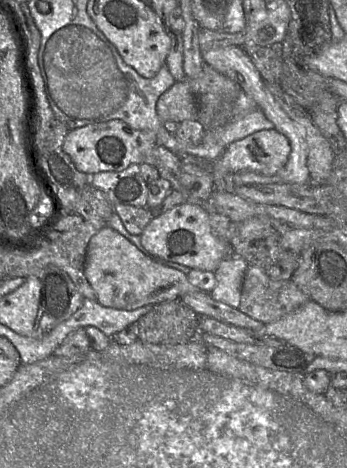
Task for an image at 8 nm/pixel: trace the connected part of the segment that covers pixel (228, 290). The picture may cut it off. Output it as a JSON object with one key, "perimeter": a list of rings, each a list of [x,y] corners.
{"perimeter":[[[236,256],[224,258],[216,269],[216,286],[210,292],[213,299],[238,308],[245,272],[249,263]]]}

